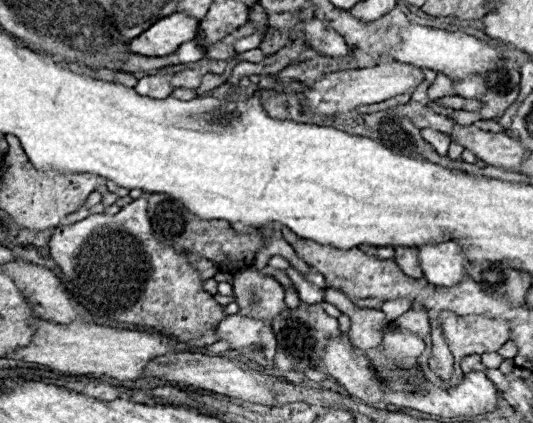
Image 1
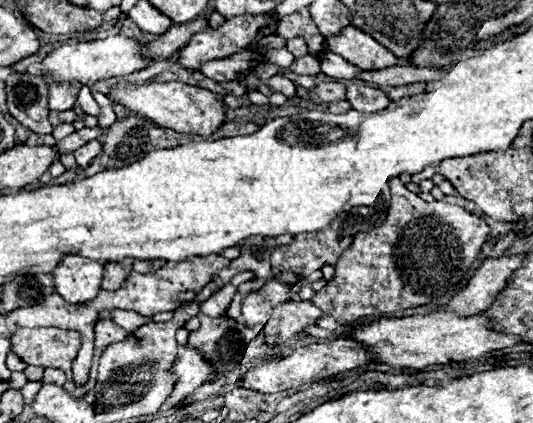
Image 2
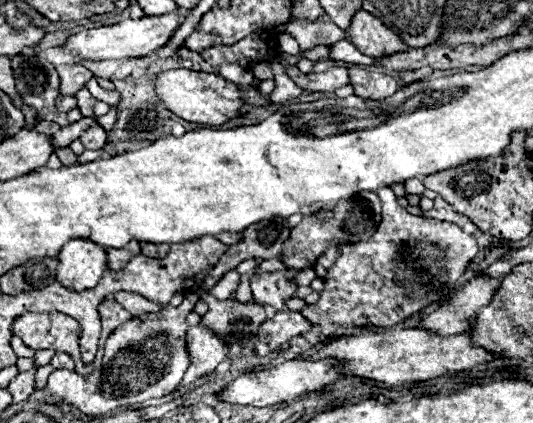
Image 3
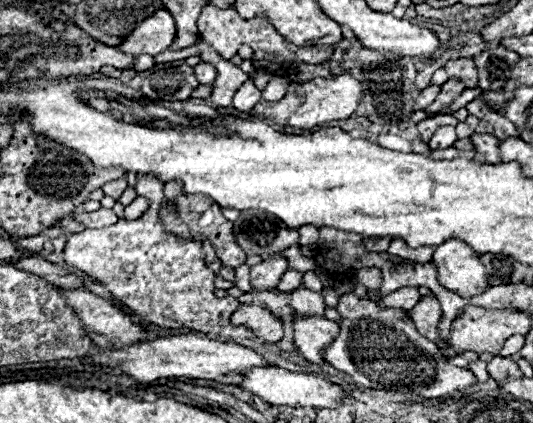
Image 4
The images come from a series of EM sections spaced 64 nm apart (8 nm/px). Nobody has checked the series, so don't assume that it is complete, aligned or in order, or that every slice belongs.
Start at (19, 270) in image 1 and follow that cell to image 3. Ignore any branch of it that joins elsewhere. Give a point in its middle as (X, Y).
(455, 317)

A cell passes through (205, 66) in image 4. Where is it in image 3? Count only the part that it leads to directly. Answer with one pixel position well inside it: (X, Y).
(335, 77)

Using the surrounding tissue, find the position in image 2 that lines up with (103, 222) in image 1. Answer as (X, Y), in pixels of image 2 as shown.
(437, 208)

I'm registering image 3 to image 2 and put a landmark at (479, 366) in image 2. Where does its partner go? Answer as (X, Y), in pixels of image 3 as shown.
(471, 380)

